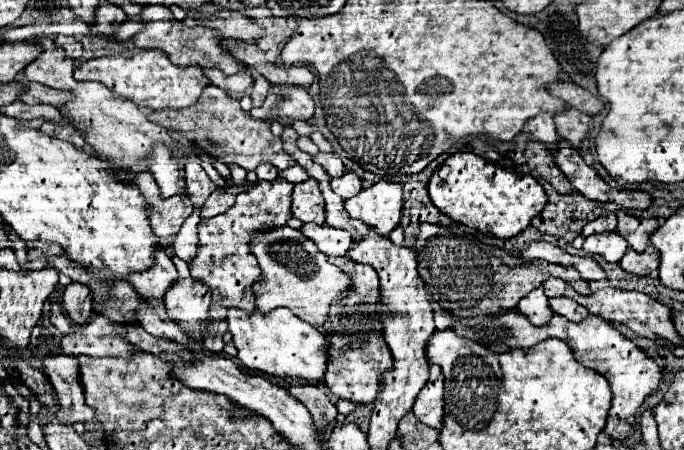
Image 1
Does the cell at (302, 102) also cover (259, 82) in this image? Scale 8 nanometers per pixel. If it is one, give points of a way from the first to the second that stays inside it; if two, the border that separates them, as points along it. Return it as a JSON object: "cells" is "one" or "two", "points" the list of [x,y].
{"cells":"two","points":[[254,106],[260,107],[260,105],[264,103],[269,88],[271,87],[271,84]]}

